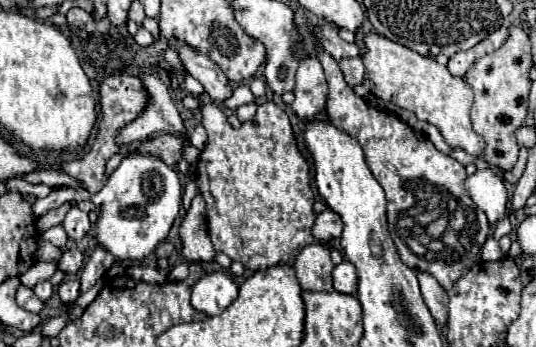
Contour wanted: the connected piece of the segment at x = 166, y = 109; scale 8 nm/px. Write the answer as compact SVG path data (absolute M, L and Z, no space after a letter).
M141 73L139 77L147 91L147 105L131 123L123 125L117 131L115 141L119 147L133 145L133 141L143 141L145 137L151 137L155 131L185 131L183 119L165 83L151 73Z

